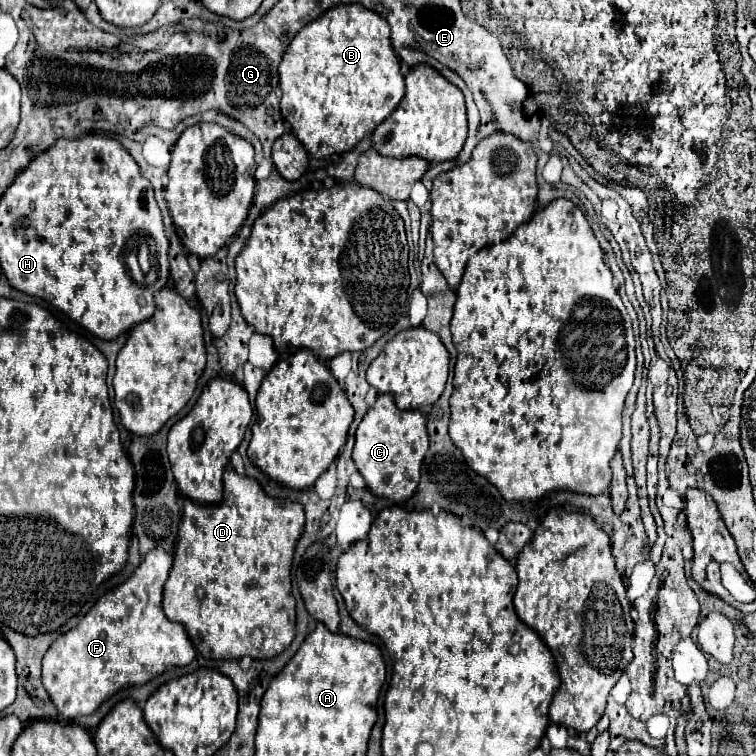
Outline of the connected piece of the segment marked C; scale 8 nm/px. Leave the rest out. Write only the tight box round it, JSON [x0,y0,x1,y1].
[353,394,427,504]

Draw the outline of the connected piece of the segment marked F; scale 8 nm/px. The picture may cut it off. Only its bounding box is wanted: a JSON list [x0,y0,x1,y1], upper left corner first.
[41,548,195,720]

